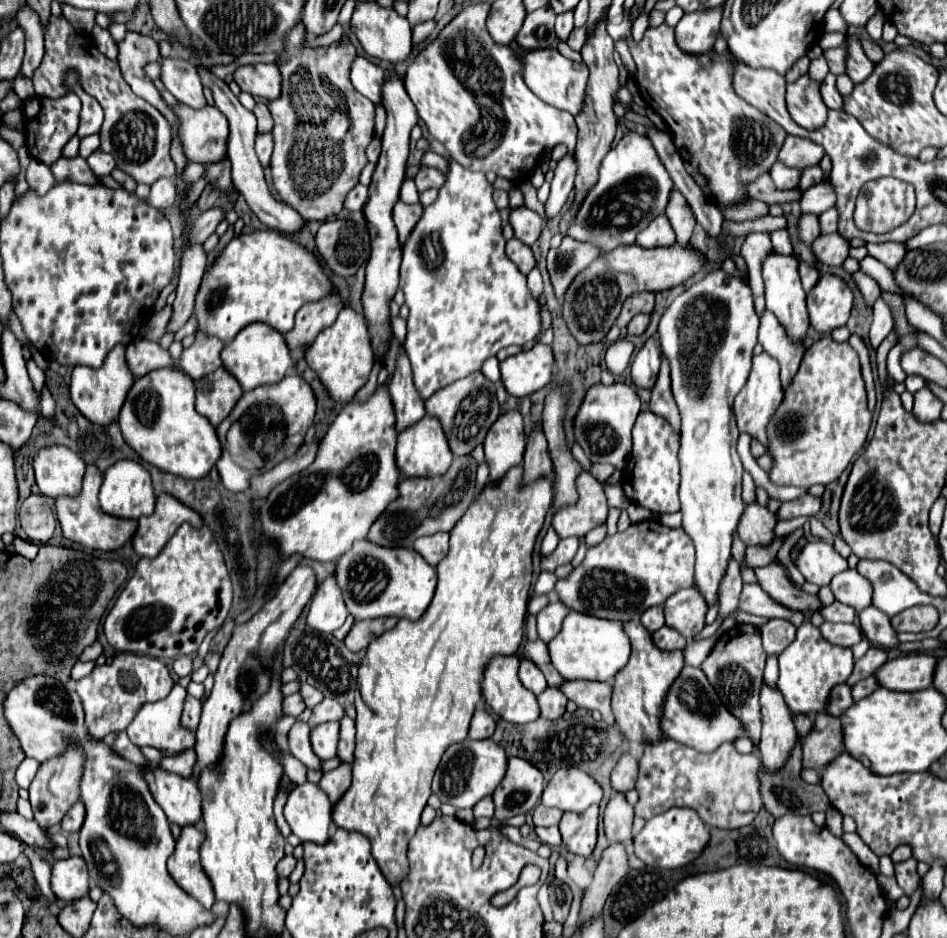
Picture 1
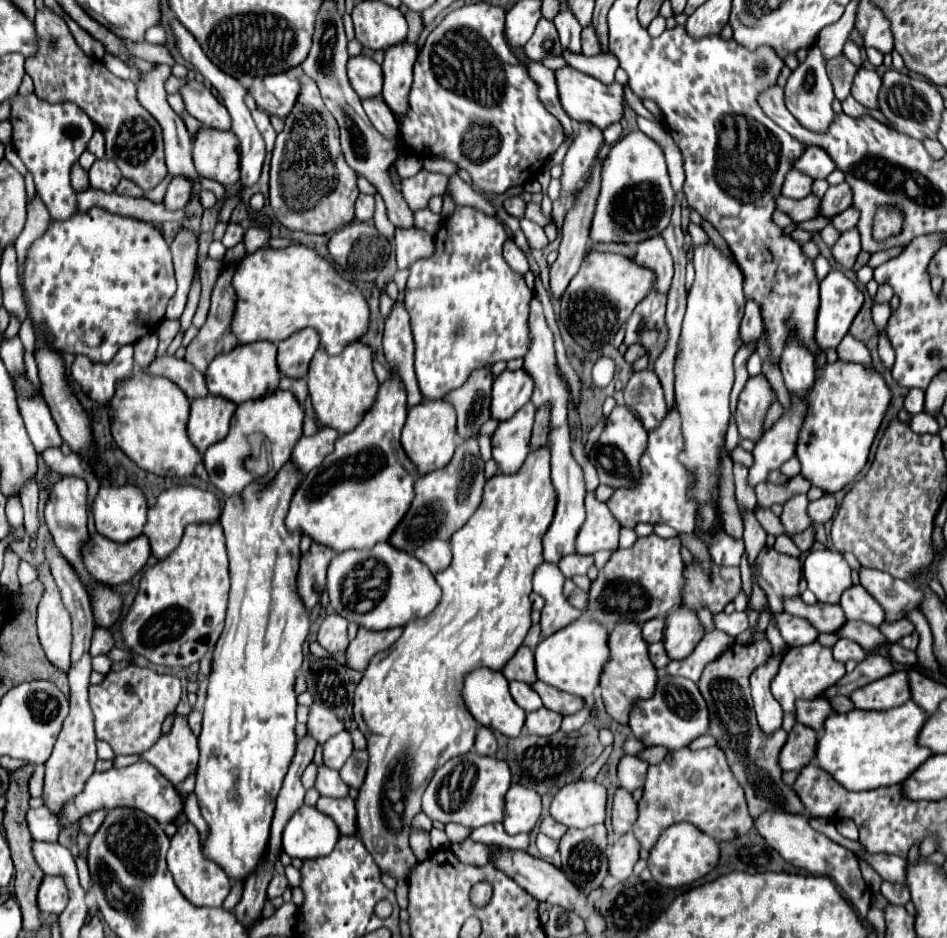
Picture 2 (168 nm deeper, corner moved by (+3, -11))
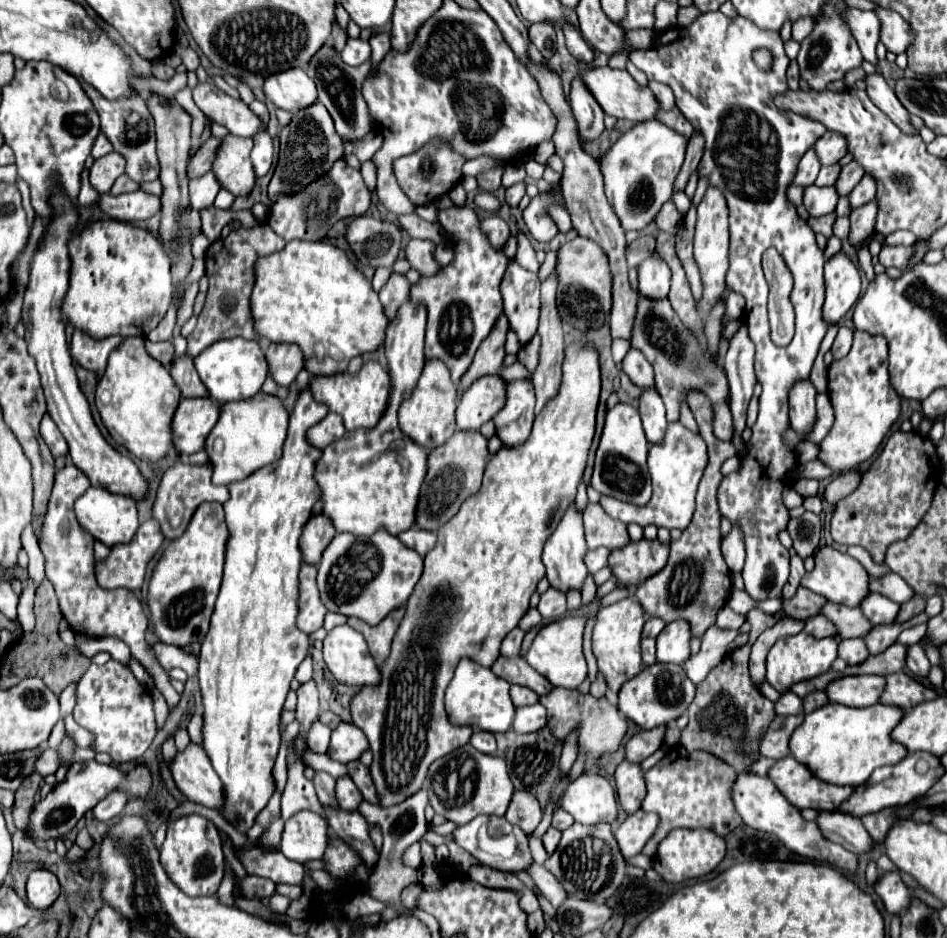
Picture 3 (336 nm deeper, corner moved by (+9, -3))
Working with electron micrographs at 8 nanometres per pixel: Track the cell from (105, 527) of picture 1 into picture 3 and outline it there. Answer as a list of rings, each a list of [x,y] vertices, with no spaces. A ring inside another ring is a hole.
[[[149,519],[145,521],[133,541],[129,545],[117,545],[111,549],[111,555],[101,561],[101,563],[95,563],[95,571],[97,571],[97,581],[103,589],[117,589],[117,587],[123,587],[123,589],[129,589],[129,591],[137,591],[143,587],[145,583],[145,573],[147,573],[147,565],[149,561],[157,555],[157,551],[161,549],[165,537],[161,533],[161,527],[157,523],[157,519]]]

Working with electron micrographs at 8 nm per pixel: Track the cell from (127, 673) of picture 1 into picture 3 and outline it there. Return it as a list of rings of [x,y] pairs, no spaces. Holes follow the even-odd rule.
[[[113,659],[105,665],[89,665],[87,673],[77,683],[73,717],[81,727],[93,733],[95,741],[91,743],[91,749],[95,753],[109,753],[117,765],[139,759],[157,733],[149,689],[135,679],[131,669]]]

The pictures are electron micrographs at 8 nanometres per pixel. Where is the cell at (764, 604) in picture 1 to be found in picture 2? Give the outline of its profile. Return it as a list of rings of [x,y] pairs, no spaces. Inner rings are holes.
[[[773,613],[771,621],[775,621],[781,637],[785,639],[785,643],[789,647],[799,647],[799,645],[813,643],[819,635],[815,631],[815,627],[811,627],[811,623],[807,623],[801,617],[793,617],[789,613]]]

